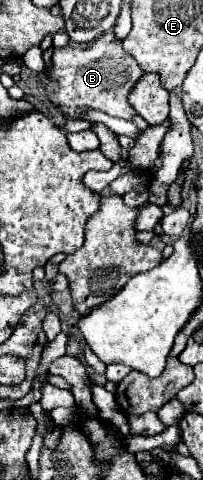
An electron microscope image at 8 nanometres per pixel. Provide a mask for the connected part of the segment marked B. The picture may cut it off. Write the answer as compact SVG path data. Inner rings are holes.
M104 33L100 35L100 39L94 39L90 45L92 47L86 49L64 47L60 51L53 52L51 65L44 70L46 77L40 81L47 97L57 108L64 111L68 119L74 119L74 113L84 107L100 109L114 117L132 119L136 111L128 105L126 97L144 71L130 55L124 53L114 33Z

